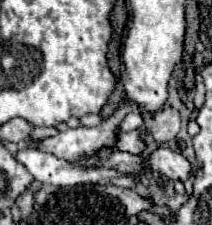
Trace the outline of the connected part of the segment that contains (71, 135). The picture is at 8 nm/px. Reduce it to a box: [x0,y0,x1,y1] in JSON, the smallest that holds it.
[30,106,130,162]

